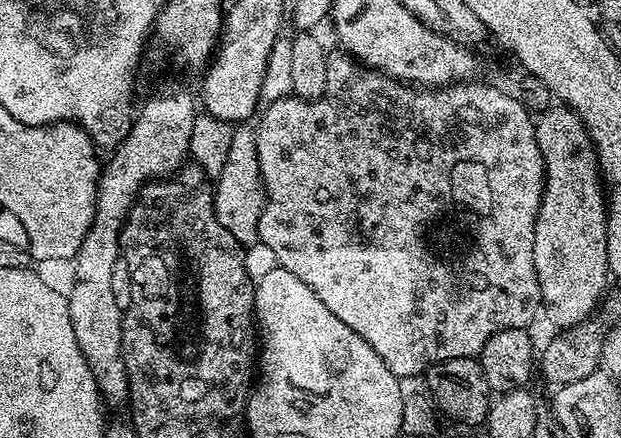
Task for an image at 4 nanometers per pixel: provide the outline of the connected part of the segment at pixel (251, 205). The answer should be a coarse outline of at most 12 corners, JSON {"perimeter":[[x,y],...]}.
{"perimeter":[[239,126],[213,188],[217,222],[259,240],[265,193],[255,133]]}

